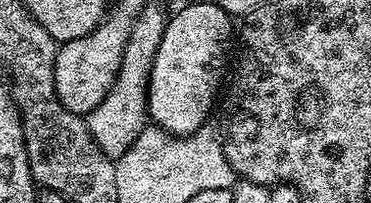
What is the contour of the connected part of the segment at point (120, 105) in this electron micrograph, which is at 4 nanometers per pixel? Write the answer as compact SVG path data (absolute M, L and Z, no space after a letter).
M135 17L132 36L128 36L128 44L124 48L124 56L120 60L120 68L116 72L116 80L112 84L108 96L104 96L104 100L100 100L100 104L96 104L96 108L92 108L92 112L85 115L90 135L94 137L98 147L112 159L117 160L124 152L128 152L128 148L138 139L142 129L148 125L146 101L150 87L150 73L152 64L156 60L156 48L160 48L160 40L163 36L164 28L150 28L150 22L141 22Z

